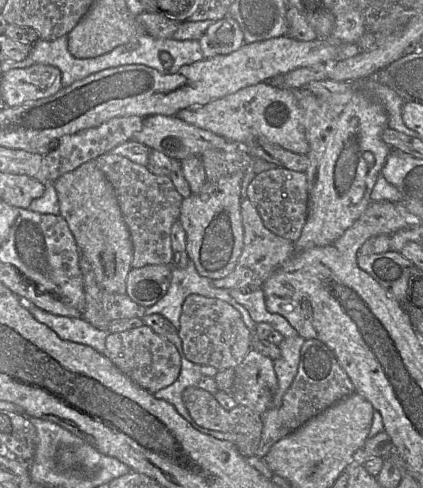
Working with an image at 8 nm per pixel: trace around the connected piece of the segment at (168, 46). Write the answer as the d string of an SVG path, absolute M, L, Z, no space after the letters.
M146 33L140 34L138 42L145 46L145 42L152 41L151 45L160 47L167 51L173 58L173 64L168 69L169 74L176 73L182 66L192 64L204 59L199 41L197 40L176 40L174 38L154 38Z

